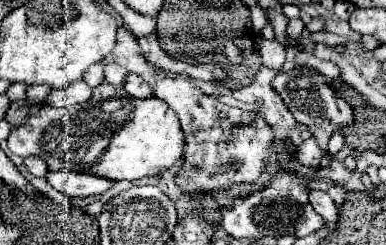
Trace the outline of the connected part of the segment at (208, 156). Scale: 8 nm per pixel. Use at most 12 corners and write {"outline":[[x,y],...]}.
{"outline":[[184,78],[154,94],[186,136],[184,192],[254,182],[274,132]]}

